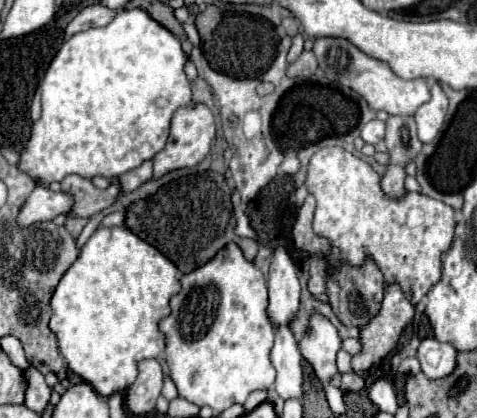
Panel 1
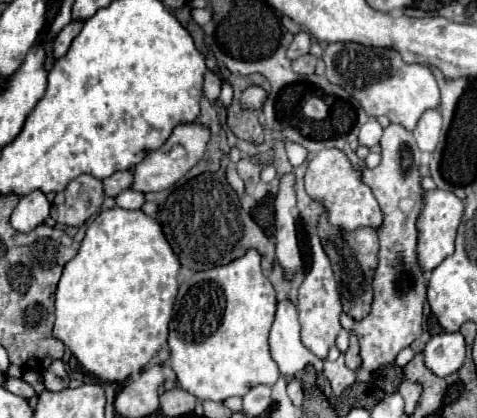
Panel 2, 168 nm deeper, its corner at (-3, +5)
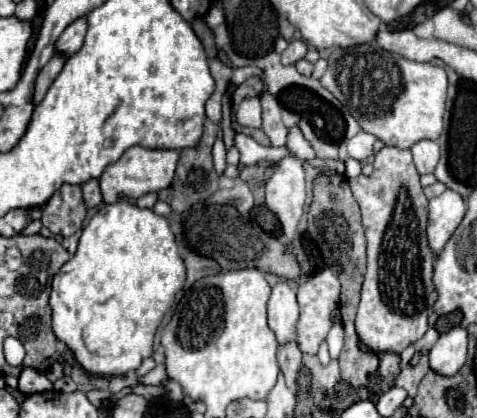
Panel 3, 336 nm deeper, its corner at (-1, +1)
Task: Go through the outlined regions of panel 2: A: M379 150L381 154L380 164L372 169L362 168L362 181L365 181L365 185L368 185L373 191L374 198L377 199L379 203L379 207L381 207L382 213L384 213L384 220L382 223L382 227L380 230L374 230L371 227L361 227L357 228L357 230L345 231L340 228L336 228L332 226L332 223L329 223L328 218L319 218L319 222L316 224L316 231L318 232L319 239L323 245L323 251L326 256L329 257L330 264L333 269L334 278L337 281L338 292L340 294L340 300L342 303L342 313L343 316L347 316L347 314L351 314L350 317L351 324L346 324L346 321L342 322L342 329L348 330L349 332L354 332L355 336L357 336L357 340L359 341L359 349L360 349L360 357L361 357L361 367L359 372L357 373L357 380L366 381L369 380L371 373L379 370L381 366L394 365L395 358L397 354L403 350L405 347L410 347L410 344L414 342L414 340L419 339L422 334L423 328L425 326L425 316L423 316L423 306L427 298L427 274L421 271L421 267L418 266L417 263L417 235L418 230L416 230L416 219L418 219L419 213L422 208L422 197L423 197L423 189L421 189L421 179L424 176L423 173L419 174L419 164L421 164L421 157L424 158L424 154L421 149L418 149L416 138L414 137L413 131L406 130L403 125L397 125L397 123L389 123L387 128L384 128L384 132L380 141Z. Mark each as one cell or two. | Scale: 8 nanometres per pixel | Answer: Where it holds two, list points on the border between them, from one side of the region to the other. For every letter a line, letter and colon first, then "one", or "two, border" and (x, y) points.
A: two, border (376, 231), (379, 248), (372, 280), (372, 301), (369, 311), (363, 317), (351, 320)

